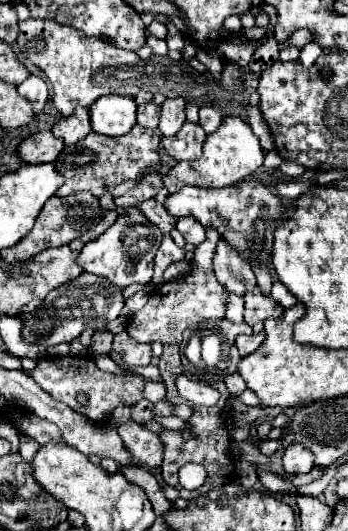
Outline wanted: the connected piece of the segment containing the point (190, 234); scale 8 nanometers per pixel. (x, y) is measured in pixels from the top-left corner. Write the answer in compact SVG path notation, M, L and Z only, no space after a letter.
M182 217L182 219L178 219L176 229L182 233L182 237L186 239L186 243L190 243L194 247L200 245L204 241L204 237L206 237L202 223L194 221L194 217Z

